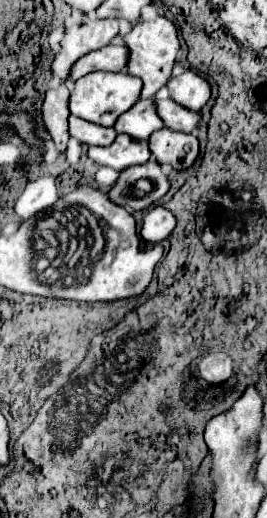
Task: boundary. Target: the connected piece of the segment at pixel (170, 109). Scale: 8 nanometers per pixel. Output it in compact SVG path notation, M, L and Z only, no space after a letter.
M154 98L154 106L158 108L158 116L162 118L164 126L178 132L196 132L200 114L190 112L184 106L178 106L174 100L158 100Z

